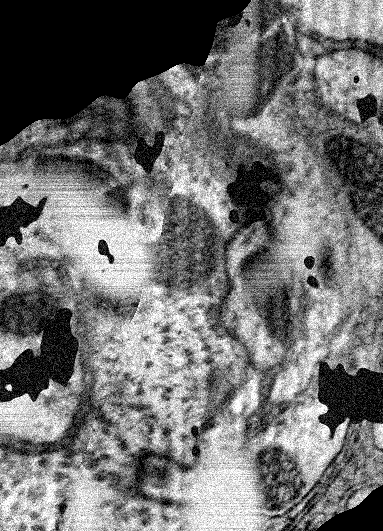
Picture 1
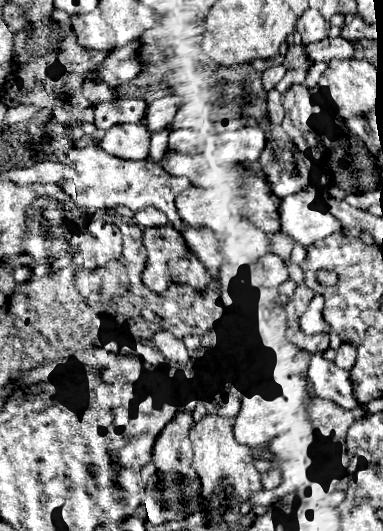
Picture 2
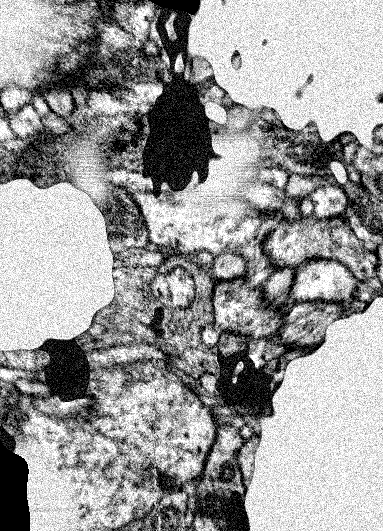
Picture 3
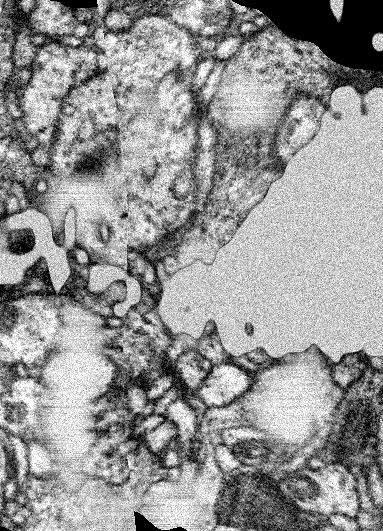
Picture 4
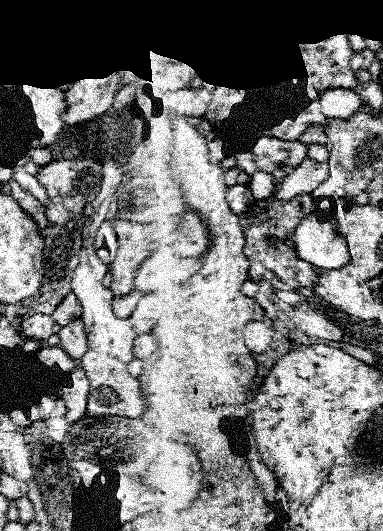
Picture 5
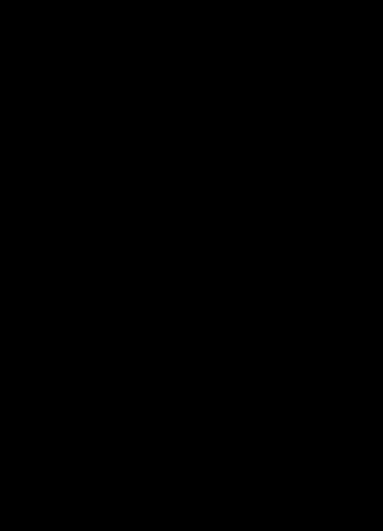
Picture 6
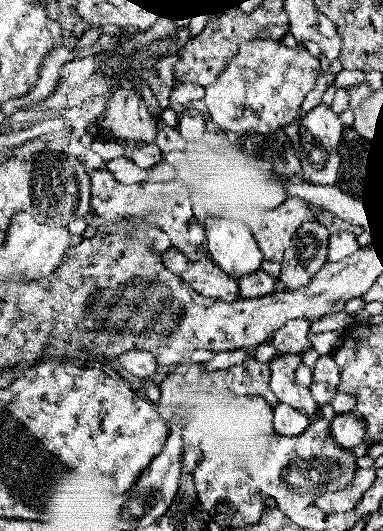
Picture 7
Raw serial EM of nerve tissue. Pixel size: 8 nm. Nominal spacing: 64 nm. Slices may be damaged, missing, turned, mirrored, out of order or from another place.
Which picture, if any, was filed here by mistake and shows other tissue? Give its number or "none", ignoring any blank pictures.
1

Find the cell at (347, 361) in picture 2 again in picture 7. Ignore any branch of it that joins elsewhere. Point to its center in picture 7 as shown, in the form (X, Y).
(342, 405)

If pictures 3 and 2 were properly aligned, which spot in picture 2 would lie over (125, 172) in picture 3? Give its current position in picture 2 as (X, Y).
(61, 166)

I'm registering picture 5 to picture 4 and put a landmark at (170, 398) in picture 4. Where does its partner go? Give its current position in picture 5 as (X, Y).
(222, 196)

